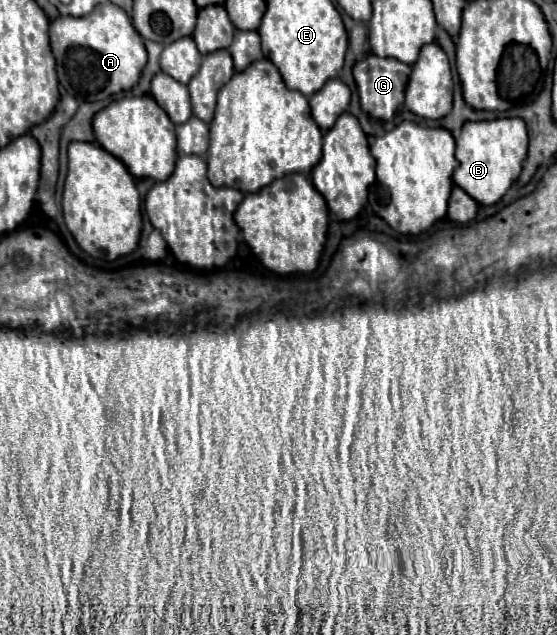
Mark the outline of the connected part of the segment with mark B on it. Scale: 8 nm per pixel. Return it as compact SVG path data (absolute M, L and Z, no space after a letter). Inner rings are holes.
M500 118L500 120L490 120L490 122L466 122L462 126L460 138L456 140L458 166L454 168L452 180L458 188L462 188L478 204L486 204L486 206L496 204L508 192L508 188L518 180L522 162L526 158L526 150L528 150L528 134L526 134L526 126L520 118Z

